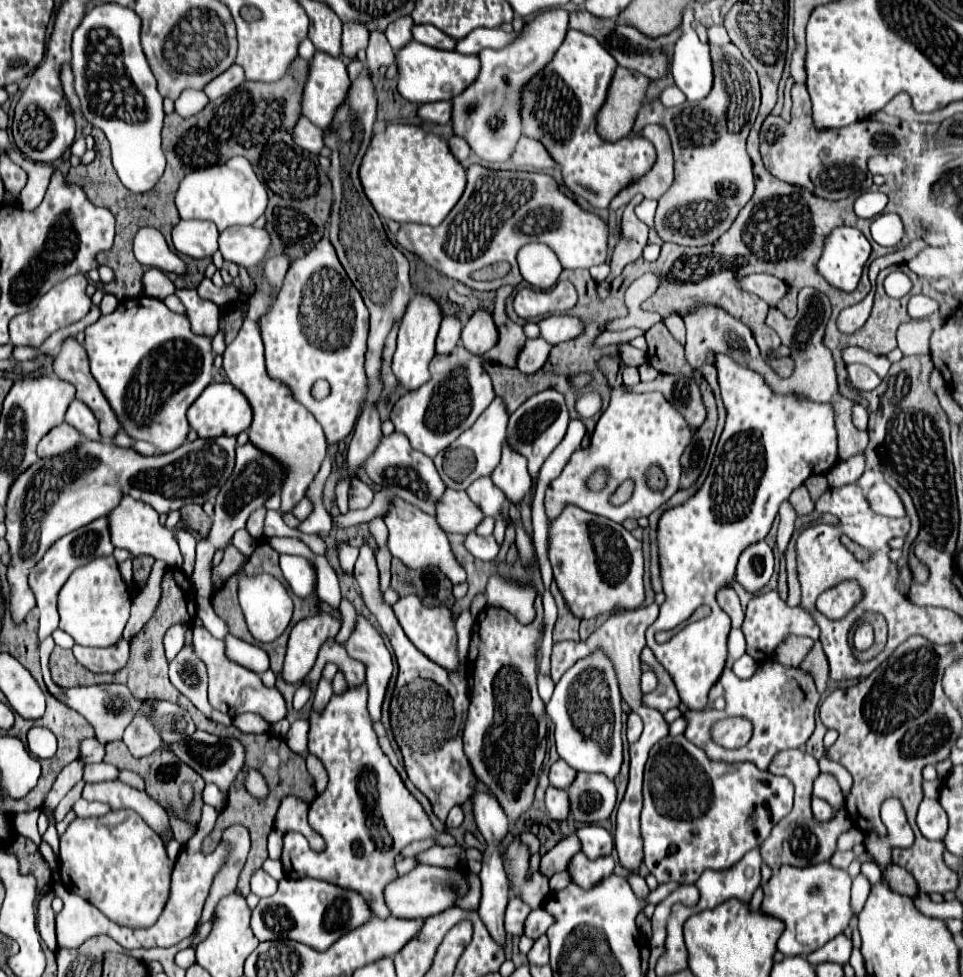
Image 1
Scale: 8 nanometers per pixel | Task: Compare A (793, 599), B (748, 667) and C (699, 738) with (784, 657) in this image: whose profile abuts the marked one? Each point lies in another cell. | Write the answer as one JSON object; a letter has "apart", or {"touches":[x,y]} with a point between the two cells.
{"A":"apart","B":"apart","C":{"touches":[784,664]}}

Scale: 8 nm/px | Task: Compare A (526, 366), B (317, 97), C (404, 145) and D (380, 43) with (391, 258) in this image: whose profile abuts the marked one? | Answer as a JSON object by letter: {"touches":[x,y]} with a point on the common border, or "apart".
{"A":"apart","B":{"touches":[338,106]},"C":{"touches":[361,183]},"D":{"touches":[369,72]}}

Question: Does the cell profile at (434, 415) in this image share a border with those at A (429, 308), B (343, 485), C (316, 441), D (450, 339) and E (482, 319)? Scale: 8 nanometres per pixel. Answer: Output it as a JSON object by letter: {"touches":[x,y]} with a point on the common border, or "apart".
{"A":{"touches":[430,376]},"B":"apart","C":"apart","D":{"touches":[447,353]},"E":{"touches":[469,351]}}

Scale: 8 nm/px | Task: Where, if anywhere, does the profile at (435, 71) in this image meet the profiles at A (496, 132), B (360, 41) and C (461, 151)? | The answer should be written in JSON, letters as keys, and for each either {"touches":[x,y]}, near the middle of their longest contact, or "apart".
{"A":{"touches":[474,78]},"B":"apart","C":"apart"}

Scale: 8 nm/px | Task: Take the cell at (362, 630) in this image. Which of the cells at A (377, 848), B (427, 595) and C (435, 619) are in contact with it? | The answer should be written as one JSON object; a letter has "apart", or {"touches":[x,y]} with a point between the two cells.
{"A":{"touches":[366,703]},"B":"apart","C":"apart"}

